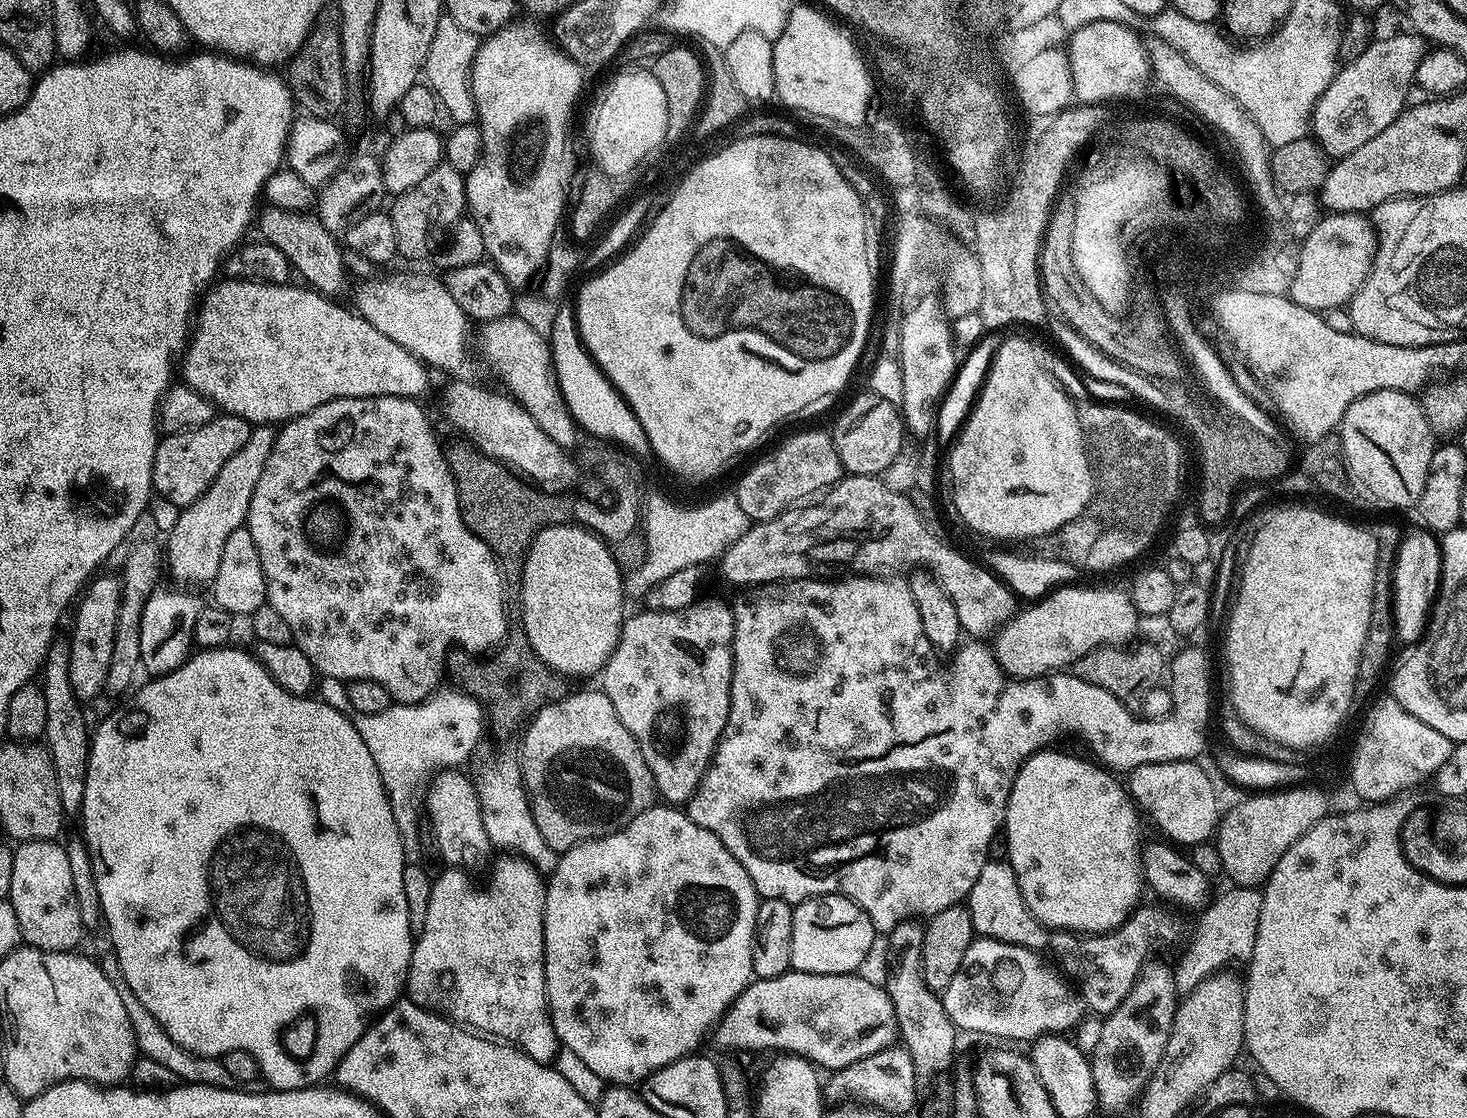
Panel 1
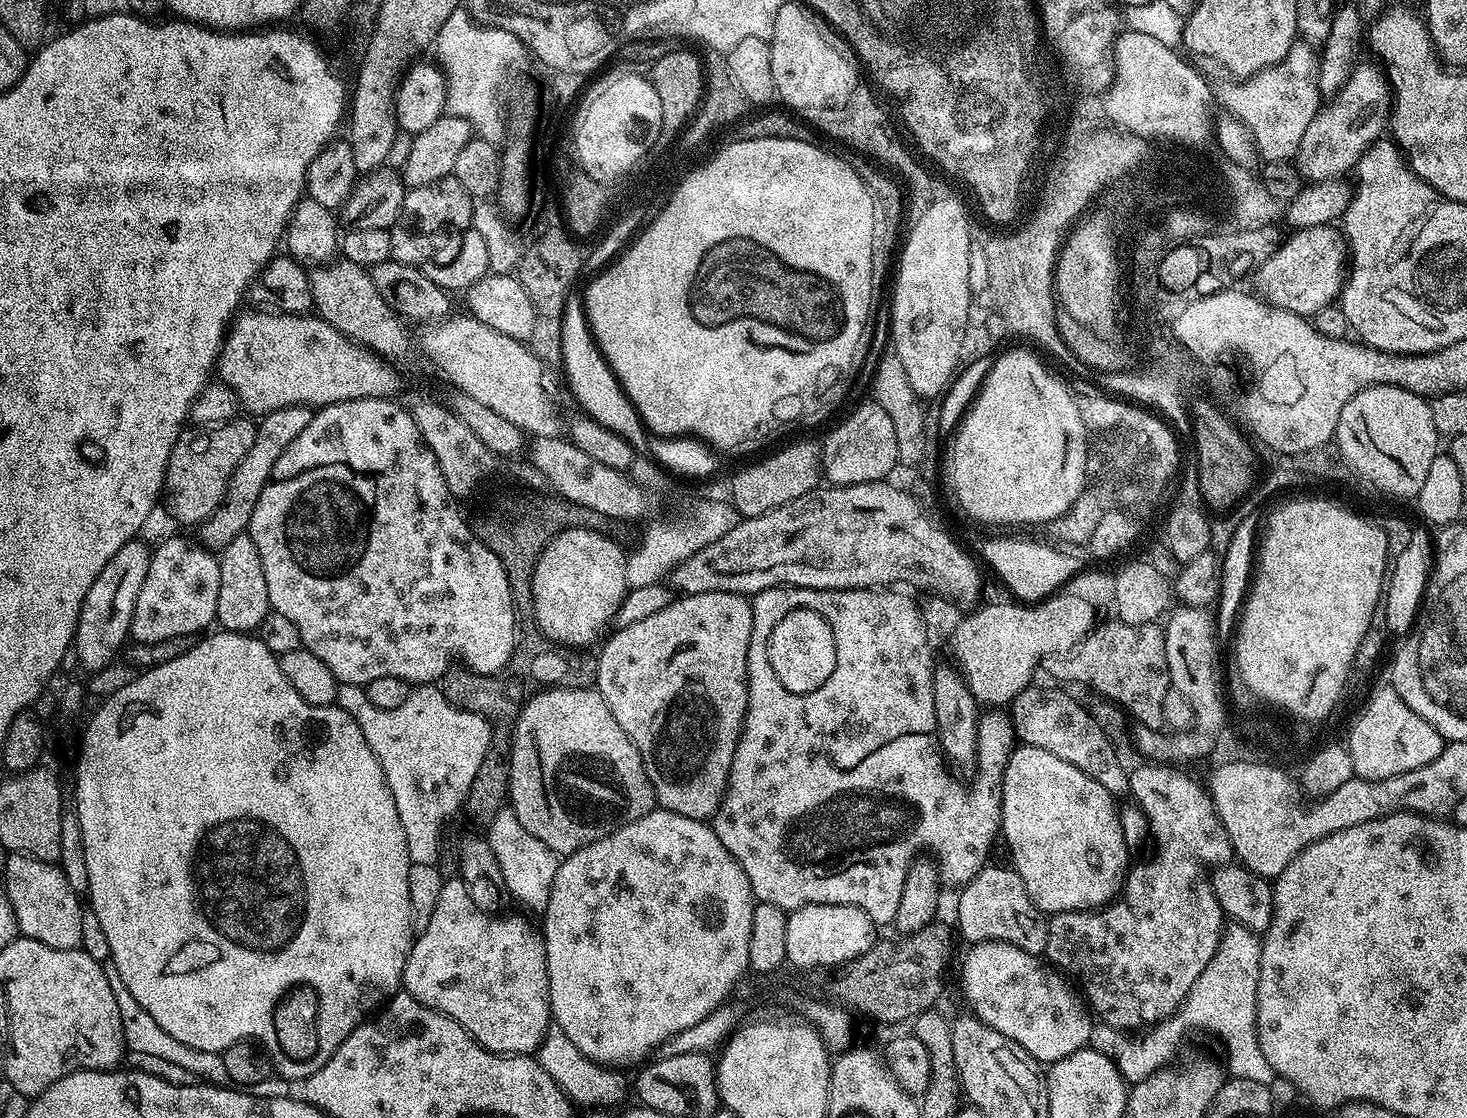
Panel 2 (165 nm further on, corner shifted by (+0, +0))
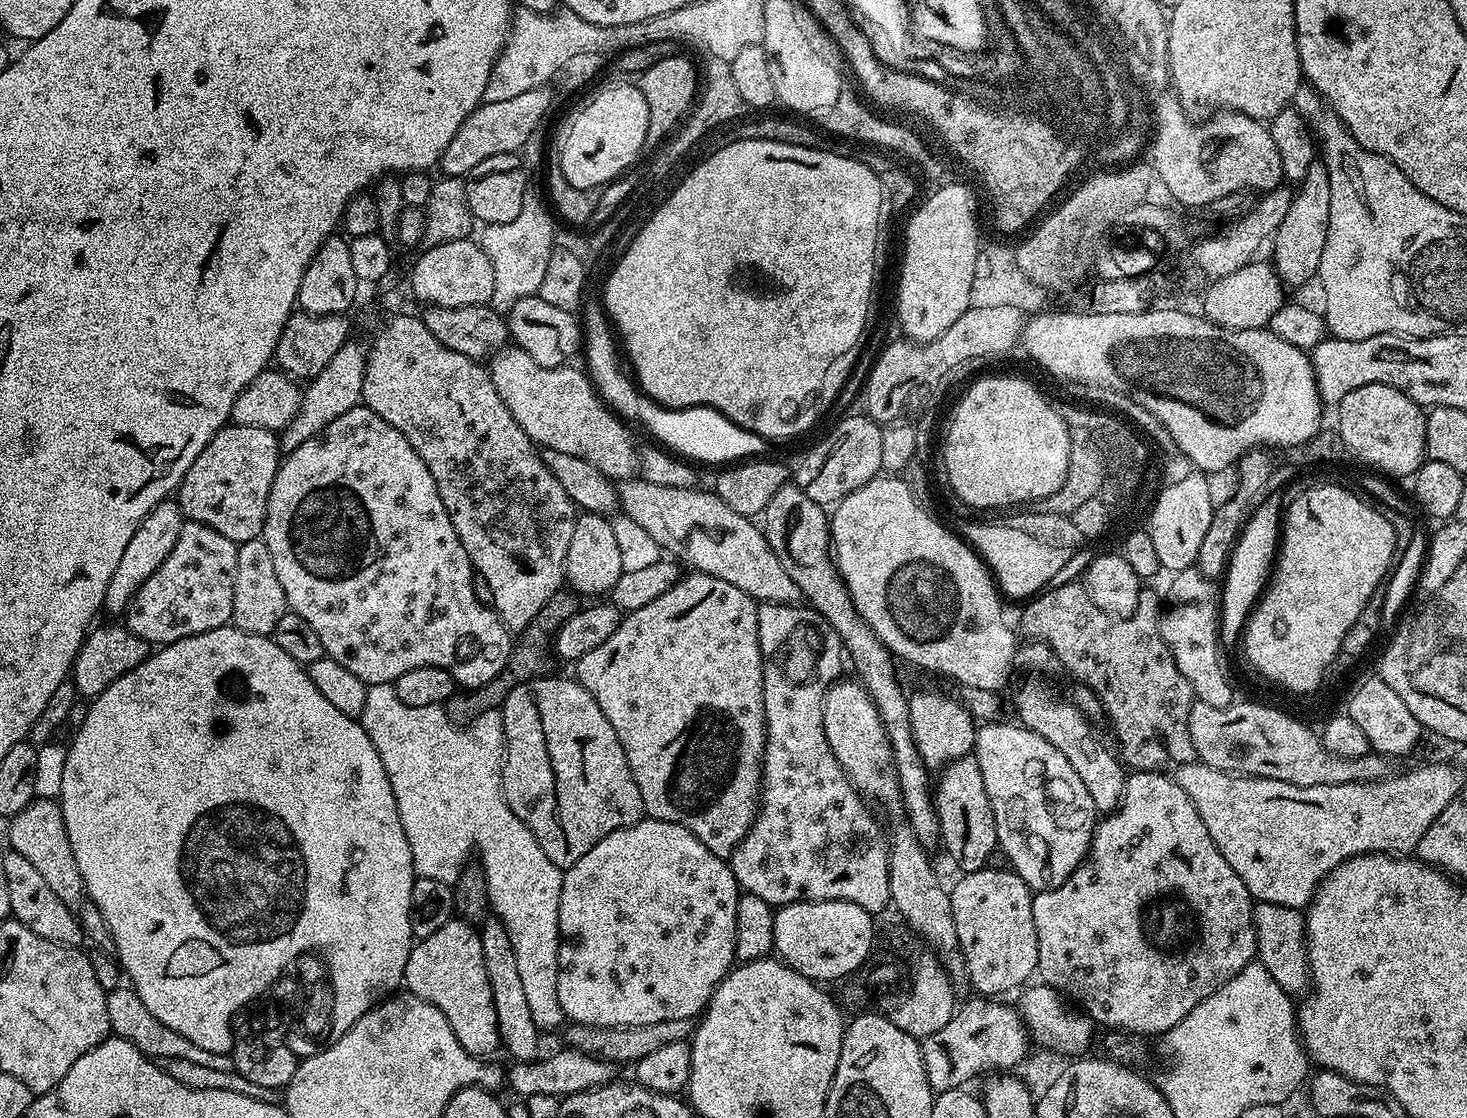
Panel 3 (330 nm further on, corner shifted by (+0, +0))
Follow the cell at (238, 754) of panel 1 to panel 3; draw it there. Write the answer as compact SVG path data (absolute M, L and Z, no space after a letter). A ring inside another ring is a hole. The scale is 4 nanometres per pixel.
M225 626L202 634L187 636L173 644L157 647L148 660L142 662L136 669L130 670L125 676L110 682L89 704L92 705L89 706L88 713L85 714L84 721L81 722L80 729L76 732L76 737L73 738L72 744L67 745L68 757L63 771L62 790L58 803L64 815L66 834L70 838L74 862L78 862L78 870L82 874L87 899L94 906L98 906L102 918L106 918L106 926L116 943L115 955L118 957L123 975L127 979L128 976L132 979L131 987L135 989L137 997L142 1000L144 1007L154 1018L158 1018L163 1026L168 1026L205 1050L214 1051L216 1054L231 1053L234 1043L234 1021L238 1013L247 1009L253 1001L268 991L275 980L285 975L286 962L298 958L305 949L318 950L322 960L336 976L338 983L334 1013L336 1032L346 1034L346 1030L350 1030L350 1026L354 1026L358 1018L362 1018L371 1008L375 1008L385 997L395 993L401 987L406 962L410 958L414 943L410 930L410 890L414 879L410 842L407 841L406 831L403 830L402 819L399 817L398 802L394 802L394 790L390 790L390 778L386 774L386 766L382 766L382 758L378 758L378 750L374 750L374 742L370 742L370 734L366 734L366 730L357 717L342 714L342 710L330 706L330 701L314 687L314 682L310 682L305 665L290 658L290 654L286 654L282 646L278 646L275 640L267 636L250 634L235 626Z

